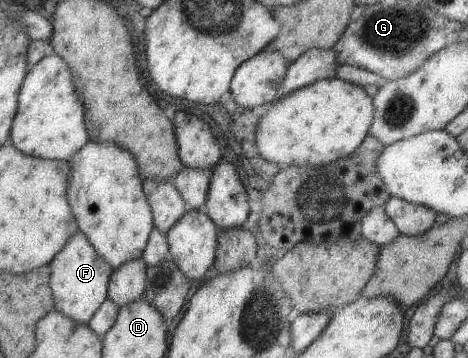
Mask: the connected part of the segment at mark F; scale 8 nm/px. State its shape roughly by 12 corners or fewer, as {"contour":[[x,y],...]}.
{"contour":[[77,230],[48,262],[54,310],[85,323],[112,268]]}

